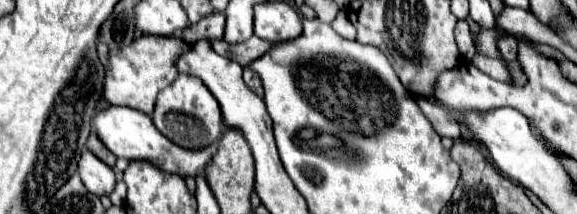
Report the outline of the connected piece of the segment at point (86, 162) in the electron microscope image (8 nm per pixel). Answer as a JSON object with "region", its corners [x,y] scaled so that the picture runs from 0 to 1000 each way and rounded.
{"region":[[[153,696],[142,715],[142,734],[135,752],[135,818],[142,827],[142,855],[149,864],[149,883],[170,921],[191,911],[198,893],[201,827],[198,827],[194,780],[177,762]]]}

